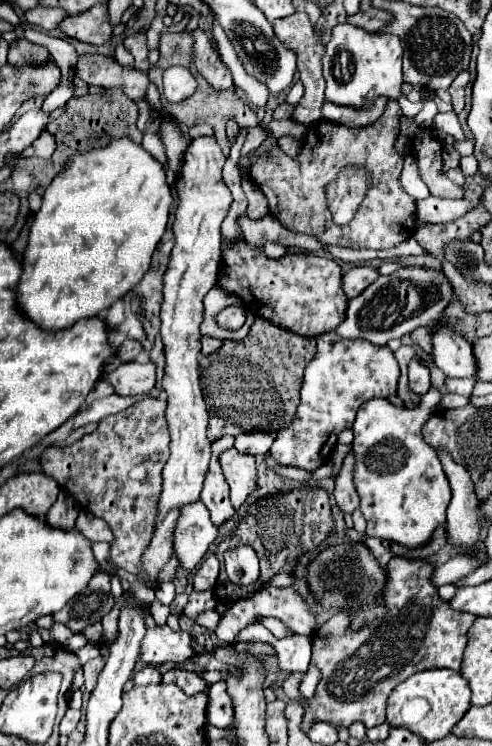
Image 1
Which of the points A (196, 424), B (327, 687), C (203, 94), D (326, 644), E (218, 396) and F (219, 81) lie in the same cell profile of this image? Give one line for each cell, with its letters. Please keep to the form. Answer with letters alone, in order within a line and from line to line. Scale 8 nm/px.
A
B D
C
E
F

